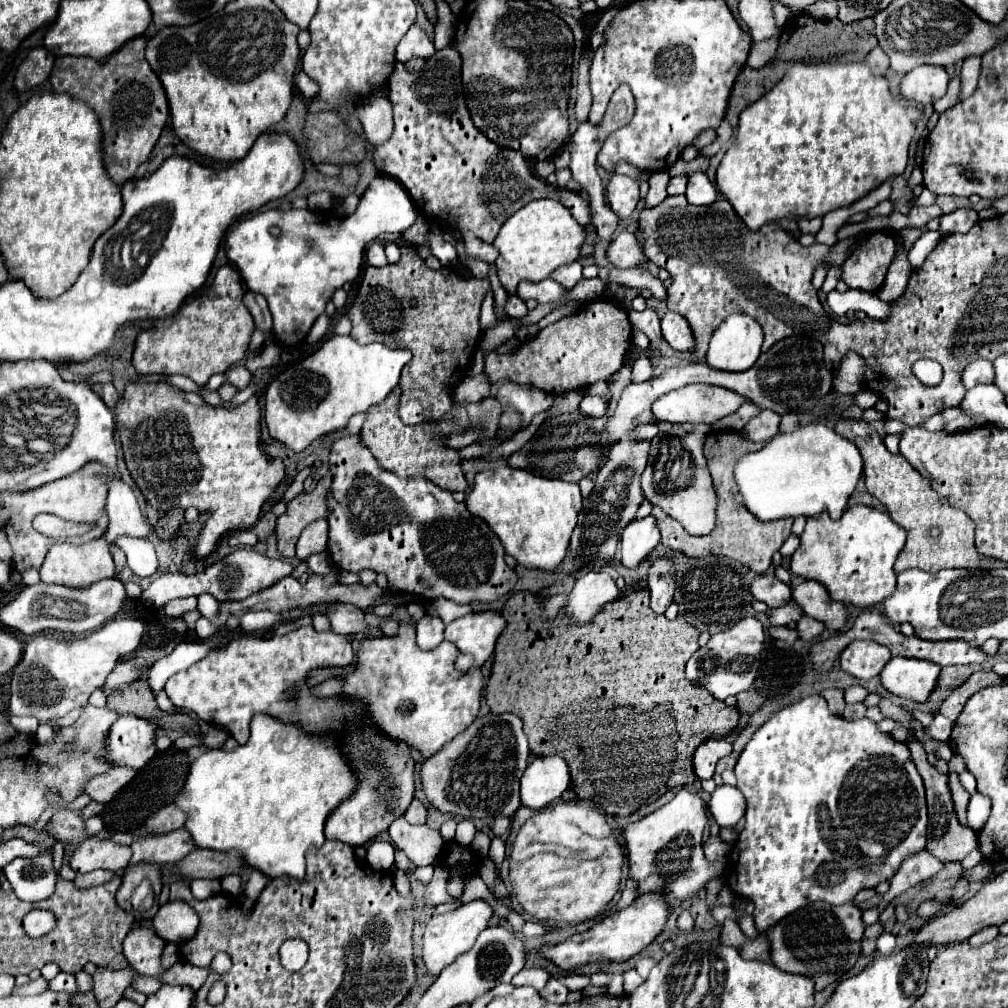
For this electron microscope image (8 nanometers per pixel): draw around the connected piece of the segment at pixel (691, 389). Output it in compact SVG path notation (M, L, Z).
M687 384L687 386L681 386L673 392L667 392L663 394L661 398L657 398L651 406L651 412L653 416L659 420L659 422L673 422L673 424L697 424L697 422L705 422L705 424L711 424L711 422L717 422L719 418L723 416L729 416L737 410L737 406L741 406L745 402L743 396L727 390L727 388L721 388L721 386L707 386L707 384Z

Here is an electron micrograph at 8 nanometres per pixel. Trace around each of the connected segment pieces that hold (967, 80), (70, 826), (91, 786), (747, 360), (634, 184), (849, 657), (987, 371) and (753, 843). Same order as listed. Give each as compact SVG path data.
M971 56L963 62L961 66L961 92L959 92L959 102L963 102L965 98L969 98L977 86L979 80L979 68L981 68L981 58L979 56Z
M71 810L57 812L47 824L47 828L61 842L81 842L83 838L87 838L87 832L83 828L83 818L79 816L79 812Z
M111 768L109 772L91 778L85 786L83 792L95 800L95 802L109 802L129 780L137 774L137 770L131 768Z
M733 314L713 332L707 350L707 364L727 372L749 370L761 354L761 344L763 330L759 322L745 314Z
M613 174L609 186L607 186L607 202L611 210L619 218L629 218L639 202L639 180L625 176L625 174Z
M855 640L841 652L839 664L847 674L859 680L871 680L881 672L881 666L885 666L889 658L891 652L887 646L873 640Z
M973 360L961 372L961 382L967 390L977 384L991 384L993 382L993 362L991 360Z
M807 696L807 698L795 700L787 706L783 706L781 710L777 710L775 714L771 714L771 718L767 718L767 722L757 728L757 732L753 734L749 744L743 748L743 752L737 760L737 766L735 766L735 776L737 776L739 790L747 798L747 814L745 814L745 828L743 828L739 840L733 844L733 850L729 854L725 882L737 896L749 898L755 904L753 920L755 920L755 926L759 932L765 932L767 928L777 924L787 914L791 914L815 900L823 900L827 904L853 902L853 898L859 890L875 888L877 884L893 878L893 874L901 866L903 858L925 848L925 840L927 840L927 836L925 836L925 828L927 828L925 788L923 788L923 780L911 760L909 746L905 742L893 740L891 734L881 732L877 722L873 722L869 718L849 722L841 716L833 716L827 710L827 702L823 696Z

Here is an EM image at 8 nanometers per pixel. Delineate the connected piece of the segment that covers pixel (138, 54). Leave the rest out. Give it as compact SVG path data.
M145 36L133 38L103 60L87 56L57 56L49 78L53 92L73 94L97 112L103 130L105 166L117 184L131 180L135 170L147 162L169 120L167 96L161 80L145 60L145 44Z

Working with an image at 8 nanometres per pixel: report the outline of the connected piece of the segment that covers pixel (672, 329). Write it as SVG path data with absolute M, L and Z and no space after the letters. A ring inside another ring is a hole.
M667 312L661 318L661 332L663 338L669 342L673 350L691 350L693 348L693 332L687 324L687 320L681 314Z

